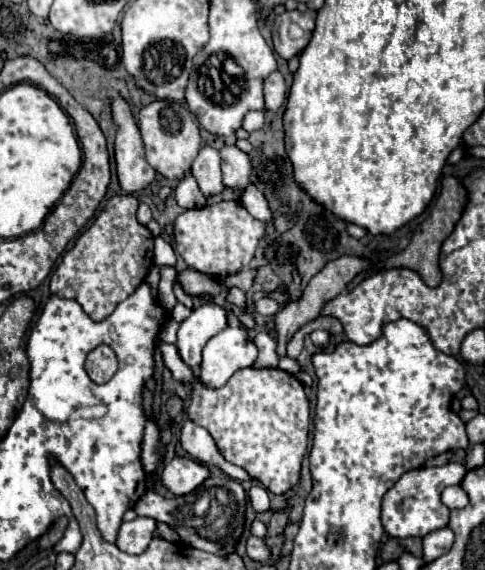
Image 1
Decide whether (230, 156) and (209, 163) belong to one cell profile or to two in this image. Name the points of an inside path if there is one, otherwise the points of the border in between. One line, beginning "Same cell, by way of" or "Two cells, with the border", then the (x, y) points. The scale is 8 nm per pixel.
Two cells, with the border (220, 151), (220, 167), (222, 172), (222, 181), (226, 187)

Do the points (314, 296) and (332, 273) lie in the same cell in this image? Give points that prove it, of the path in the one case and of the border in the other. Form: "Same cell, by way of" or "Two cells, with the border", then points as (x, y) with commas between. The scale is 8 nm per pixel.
Same cell, by way of (325, 286)

